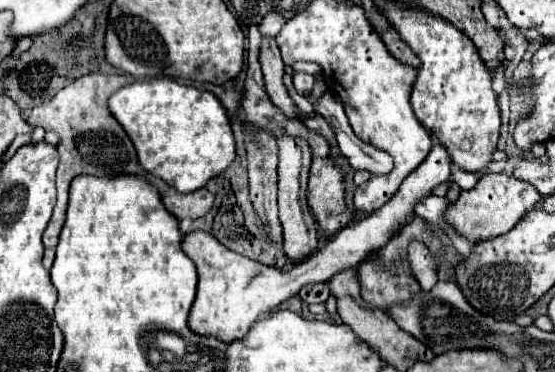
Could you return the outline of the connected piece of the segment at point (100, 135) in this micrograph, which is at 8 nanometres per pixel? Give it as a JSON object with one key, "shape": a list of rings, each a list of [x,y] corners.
{"shape":[[[88,74],[78,78],[74,84],[56,92],[56,96],[30,112],[28,124],[32,128],[40,126],[44,130],[52,130],[58,134],[60,142],[56,144],[60,166],[56,172],[56,188],[58,188],[58,202],[54,206],[52,220],[44,232],[44,246],[56,248],[60,240],[60,232],[66,220],[66,206],[68,206],[68,188],[70,182],[78,174],[90,174],[98,178],[116,178],[116,176],[144,176],[140,168],[136,150],[132,140],[124,132],[124,128],[112,118],[106,108],[106,100],[122,88],[124,78],[118,74]]]}

